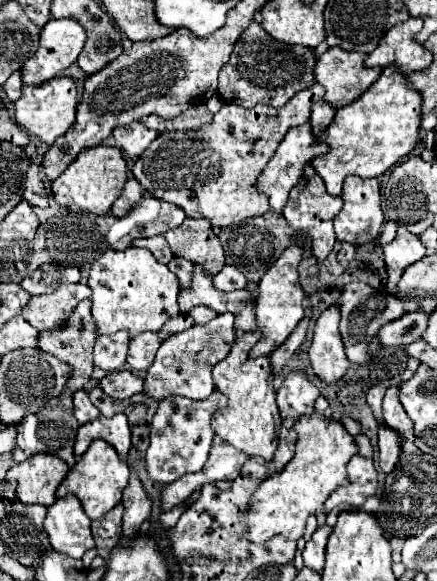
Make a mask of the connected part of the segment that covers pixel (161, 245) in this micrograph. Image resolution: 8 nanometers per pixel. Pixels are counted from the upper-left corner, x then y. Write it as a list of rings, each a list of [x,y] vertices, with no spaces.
[[[153,236],[153,238],[145,238],[145,240],[137,240],[137,242],[133,242],[133,246],[145,246],[147,250],[151,250],[155,254],[157,262],[161,262],[161,264],[169,264],[169,260],[173,258],[173,252],[169,250],[165,236]]]

